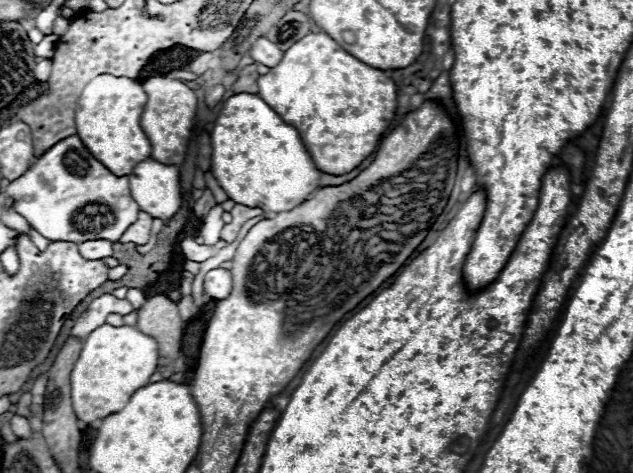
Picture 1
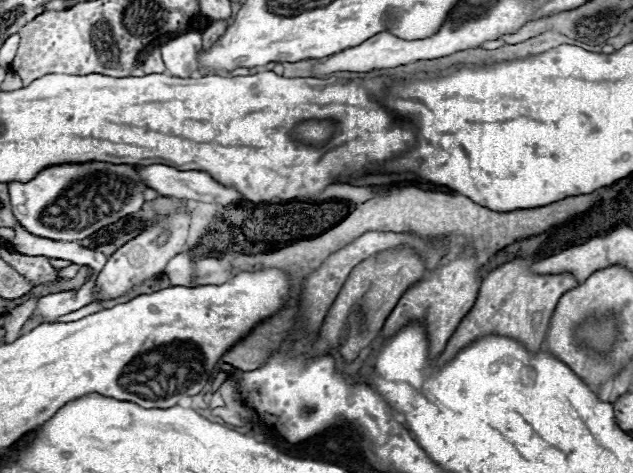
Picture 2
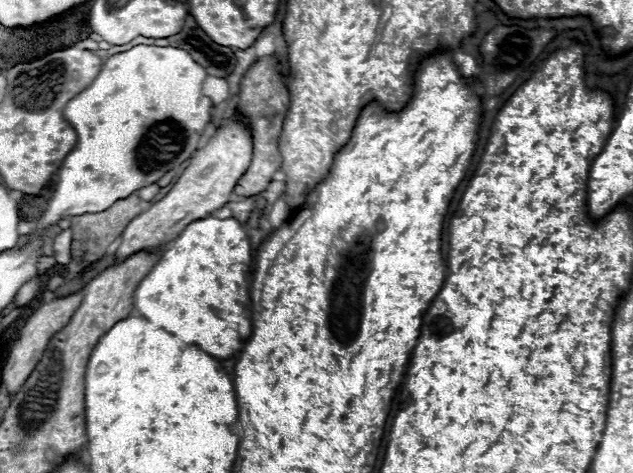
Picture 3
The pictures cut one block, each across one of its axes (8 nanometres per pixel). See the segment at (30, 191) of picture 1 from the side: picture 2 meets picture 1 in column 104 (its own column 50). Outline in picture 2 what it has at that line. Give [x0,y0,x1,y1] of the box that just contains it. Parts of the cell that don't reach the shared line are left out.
[8,162,144,242]

